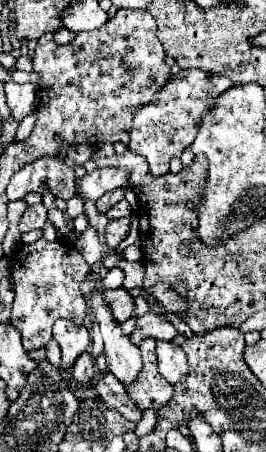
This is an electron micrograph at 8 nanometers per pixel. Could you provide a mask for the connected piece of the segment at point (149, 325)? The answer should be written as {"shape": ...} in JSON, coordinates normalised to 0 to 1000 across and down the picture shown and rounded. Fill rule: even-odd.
{"shape":[[[545,692],[530,701],[515,701],[515,719],[508,732],[485,741],[492,759],[508,768],[530,763],[538,750],[575,746],[590,754],[650,754],[650,746],[665,741],[665,728],[650,723],[643,710],[628,710],[605,697],[575,697],[575,692]]]}

